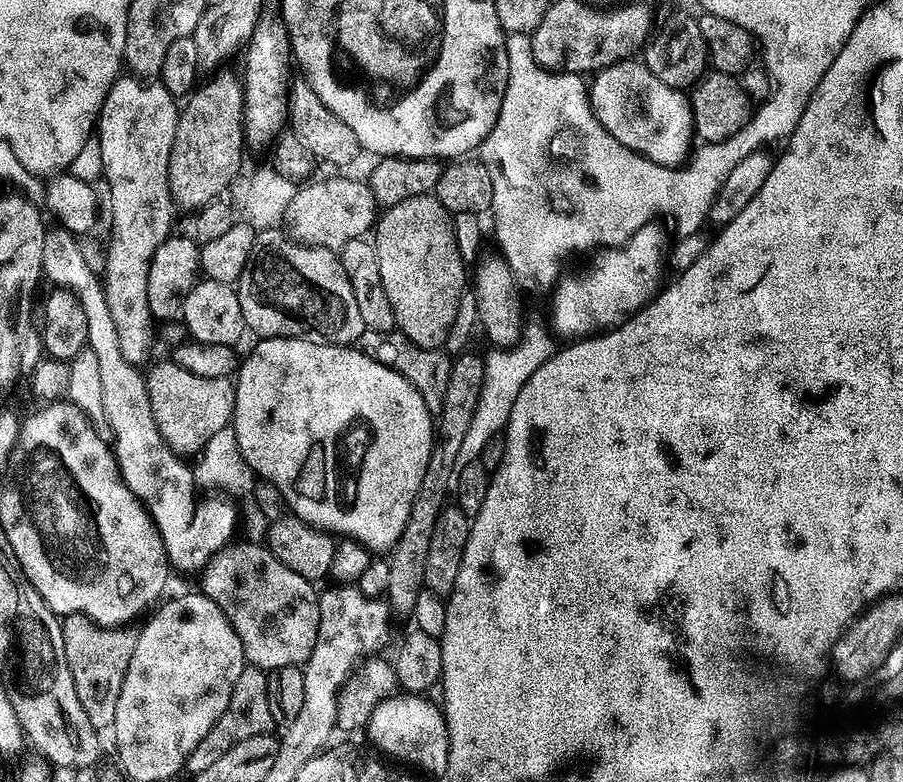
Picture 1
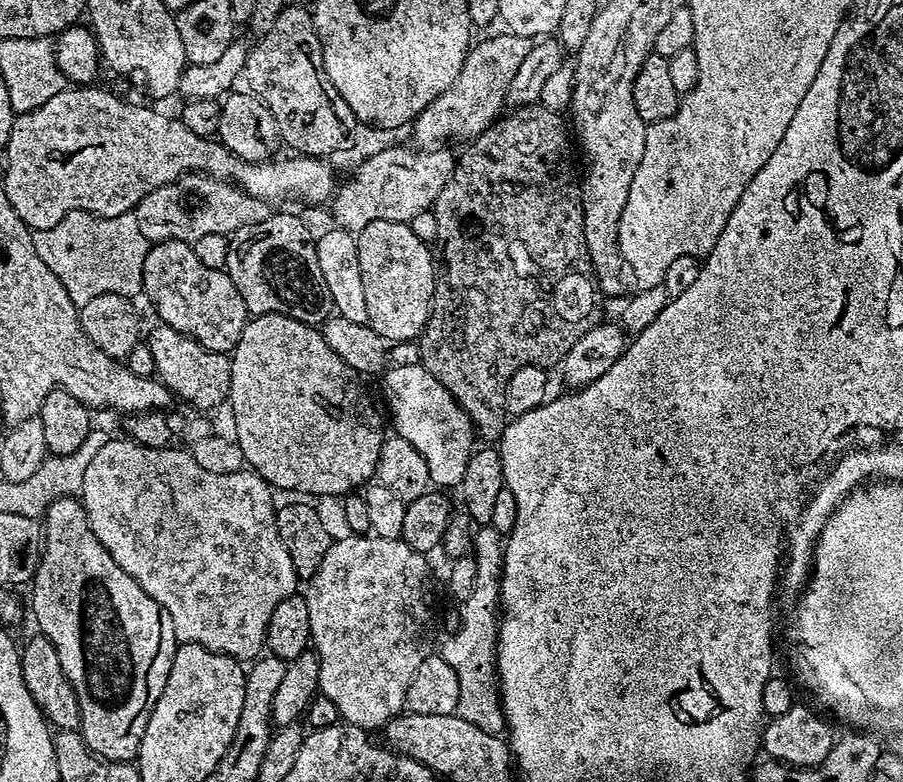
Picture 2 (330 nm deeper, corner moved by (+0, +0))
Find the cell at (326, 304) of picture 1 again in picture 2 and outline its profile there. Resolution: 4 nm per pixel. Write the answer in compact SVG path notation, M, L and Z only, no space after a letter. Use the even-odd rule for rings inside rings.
M288 212L269 214L262 222L249 228L238 230L234 234L234 247L231 249L226 269L234 286L242 294L249 313L257 316L289 316L303 324L323 325L334 309L330 298L330 286L322 276L322 265L318 262L316 249L317 237L312 236L308 224L300 216L291 216Z

